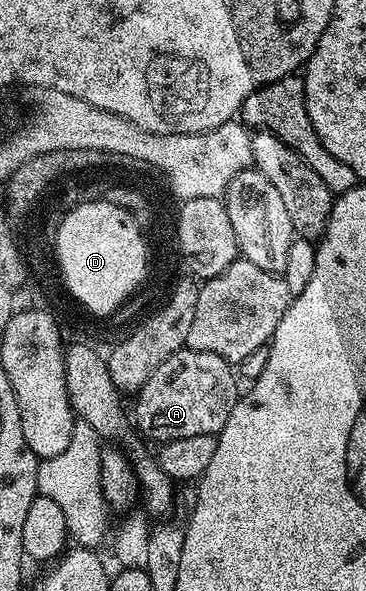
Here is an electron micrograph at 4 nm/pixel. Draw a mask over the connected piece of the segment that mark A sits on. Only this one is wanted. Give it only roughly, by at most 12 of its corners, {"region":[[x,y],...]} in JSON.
{"region":[[185,347],[136,393],[147,441],[214,436],[240,395],[224,358]]}

